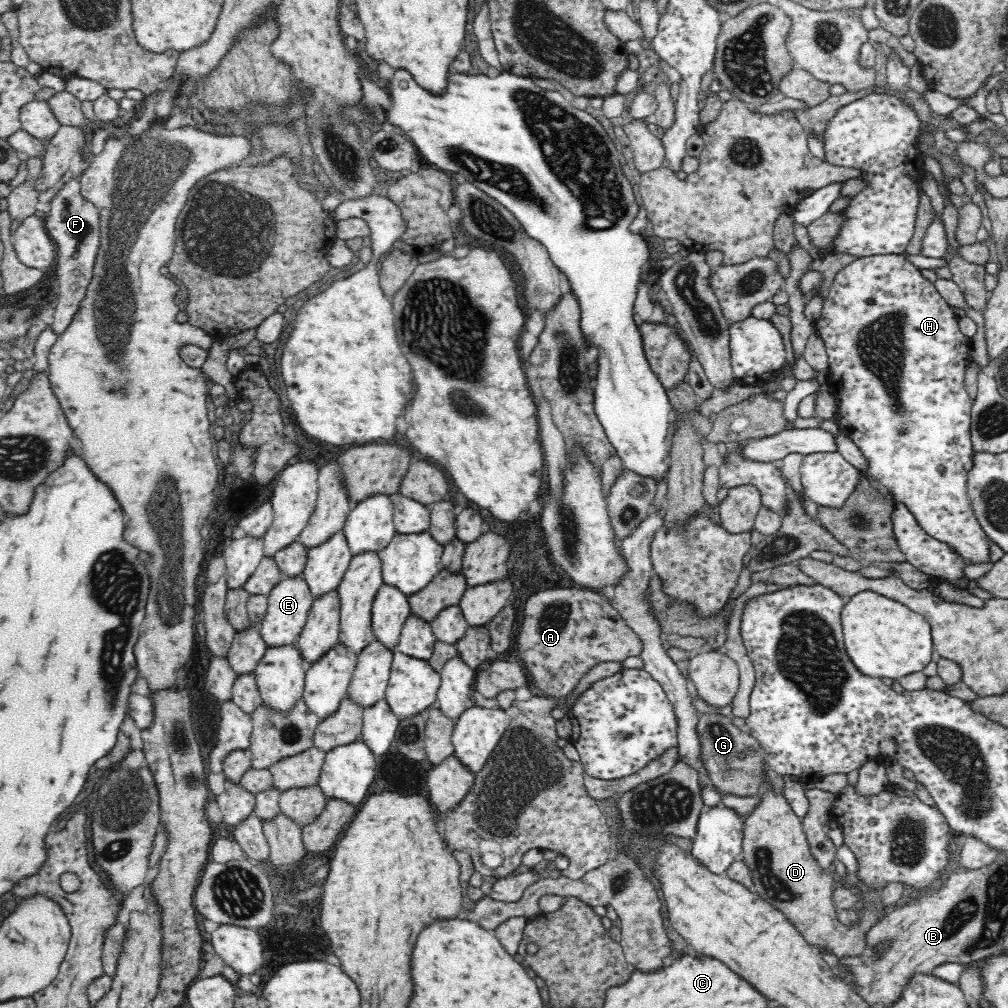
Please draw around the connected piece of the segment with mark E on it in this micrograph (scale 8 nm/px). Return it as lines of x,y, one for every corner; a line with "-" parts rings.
284,576
283,580
270,591
267,597
267,612
259,628
261,638
264,639
268,648
282,647
294,643
297,636
303,631
315,599
308,584
304,581
304,576

